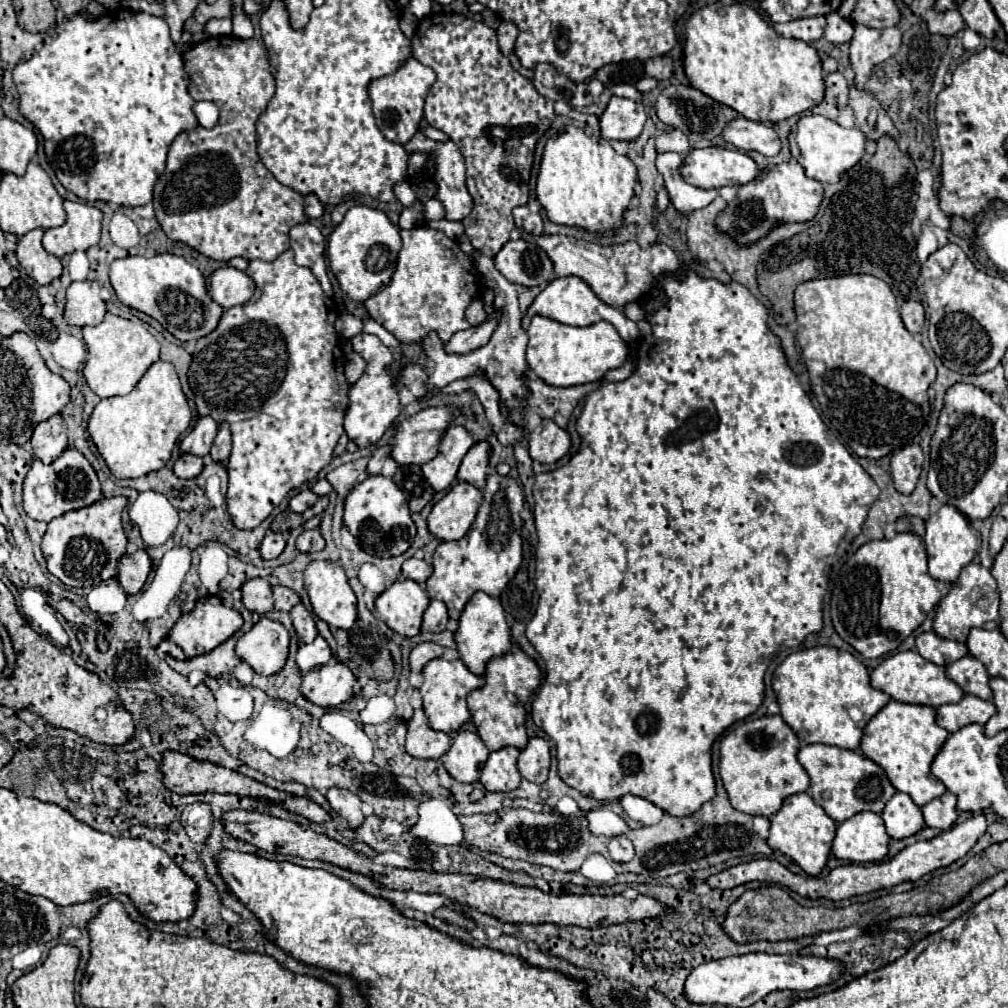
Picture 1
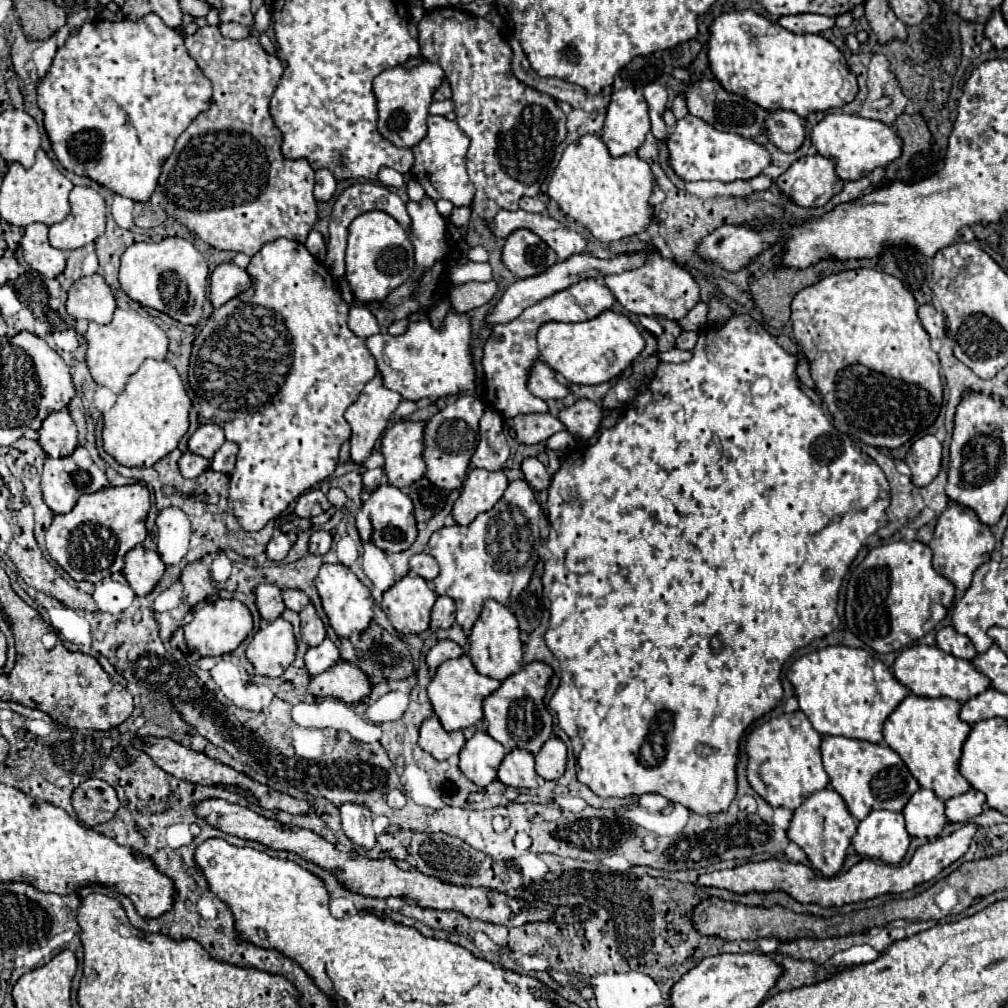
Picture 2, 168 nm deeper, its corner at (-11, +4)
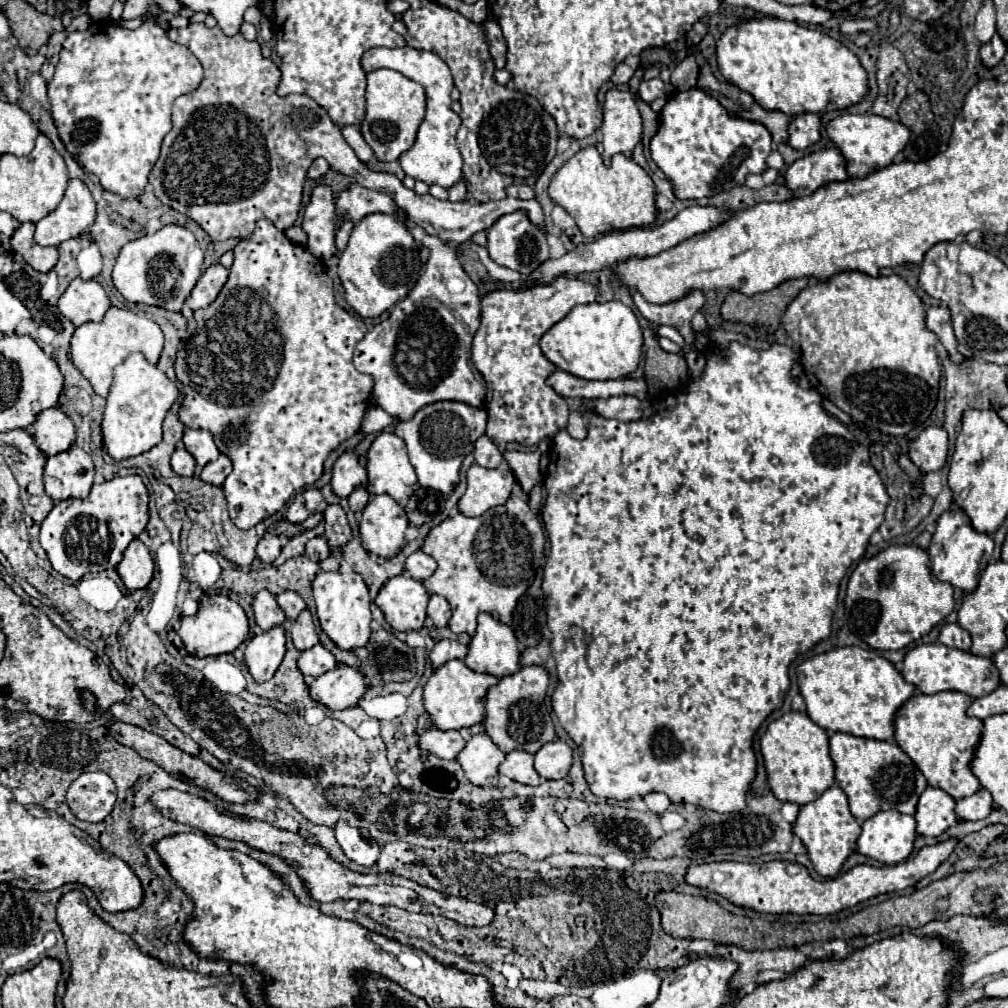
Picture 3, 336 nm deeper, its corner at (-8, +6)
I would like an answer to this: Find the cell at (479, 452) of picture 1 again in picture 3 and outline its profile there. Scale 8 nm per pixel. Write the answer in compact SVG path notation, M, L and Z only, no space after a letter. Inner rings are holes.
M484 434L476 440L474 444L474 456L476 456L476 462L484 468L496 468L502 460L502 450Z

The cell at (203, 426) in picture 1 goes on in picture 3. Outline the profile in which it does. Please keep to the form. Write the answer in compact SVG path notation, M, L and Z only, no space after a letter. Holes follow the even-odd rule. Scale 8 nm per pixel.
M186 428L182 440L184 440L186 450L196 458L196 466L198 466L196 472L200 472L200 468L204 468L208 462L212 462L220 456L220 452L214 444L214 434L208 430Z

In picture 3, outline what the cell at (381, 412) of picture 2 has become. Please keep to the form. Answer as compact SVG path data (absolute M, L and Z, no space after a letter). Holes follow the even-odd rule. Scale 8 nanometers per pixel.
M346 450L340 454L340 458L334 462L332 472L332 488L338 496L350 496L350 492L366 480L366 468L358 462L358 456L354 450Z

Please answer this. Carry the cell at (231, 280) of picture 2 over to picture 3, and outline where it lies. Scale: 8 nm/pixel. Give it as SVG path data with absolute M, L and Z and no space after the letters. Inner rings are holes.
M212 264L210 268L204 270L202 278L194 286L194 292L190 294L190 300L186 300L186 306L190 310L206 308L208 304L212 304L216 300L216 296L224 288L226 280L228 280L228 270L222 264Z

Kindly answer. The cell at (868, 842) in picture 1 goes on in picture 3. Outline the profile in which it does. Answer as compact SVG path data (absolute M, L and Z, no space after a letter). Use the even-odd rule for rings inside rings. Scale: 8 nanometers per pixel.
M880 810L862 824L858 852L882 864L898 864L910 856L914 840L914 816L900 814L898 810Z

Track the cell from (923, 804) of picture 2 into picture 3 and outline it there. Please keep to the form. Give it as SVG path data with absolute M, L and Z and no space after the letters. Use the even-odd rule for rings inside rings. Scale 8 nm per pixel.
M928 786L918 798L916 832L922 836L940 836L946 828L958 822L954 814L954 798L940 788Z

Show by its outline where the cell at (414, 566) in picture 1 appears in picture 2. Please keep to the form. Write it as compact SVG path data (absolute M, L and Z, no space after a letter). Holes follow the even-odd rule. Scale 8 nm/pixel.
M425 552L411 556L409 568L411 568L411 572L415 572L417 576L421 576L425 580L435 580L439 576L437 560L431 554L425 554Z

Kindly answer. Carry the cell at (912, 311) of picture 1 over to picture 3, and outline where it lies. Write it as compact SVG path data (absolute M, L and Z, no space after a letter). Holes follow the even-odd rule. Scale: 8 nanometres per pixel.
M936 306L926 310L926 326L930 332L938 336L942 346L948 350L952 360L962 360L964 356L956 352L956 336L952 332L952 322L950 322L950 310L946 306Z

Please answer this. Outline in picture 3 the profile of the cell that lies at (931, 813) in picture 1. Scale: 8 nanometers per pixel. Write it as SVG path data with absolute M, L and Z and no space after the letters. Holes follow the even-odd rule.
M980 788L972 796L956 800L956 816L960 820L982 820L992 812L992 808L992 796L984 788Z

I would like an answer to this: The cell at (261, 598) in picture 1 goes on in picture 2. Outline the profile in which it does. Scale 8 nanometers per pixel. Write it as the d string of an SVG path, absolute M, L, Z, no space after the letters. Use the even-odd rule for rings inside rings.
M261 584L261 586L257 586L255 596L257 596L257 600L255 600L257 610L259 610L261 618L265 618L267 622L273 622L283 614L285 604L281 598L281 590L277 586Z

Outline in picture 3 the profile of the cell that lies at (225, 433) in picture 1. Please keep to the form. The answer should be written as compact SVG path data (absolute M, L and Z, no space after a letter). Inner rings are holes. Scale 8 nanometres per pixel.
M220 454L218 460L204 466L204 470L200 472L200 478L208 484L218 484L220 486L230 472L232 472L232 460L226 454Z

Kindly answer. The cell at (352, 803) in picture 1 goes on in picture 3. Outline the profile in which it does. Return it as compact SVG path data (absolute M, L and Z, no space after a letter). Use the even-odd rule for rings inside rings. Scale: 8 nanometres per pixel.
M340 818L334 826L334 832L336 832L338 844L342 846L342 850L346 852L346 856L350 860L354 860L356 864L366 866L366 868L370 868L376 862L376 858L380 854L380 846L376 840L368 838L364 830L350 826L348 820Z

